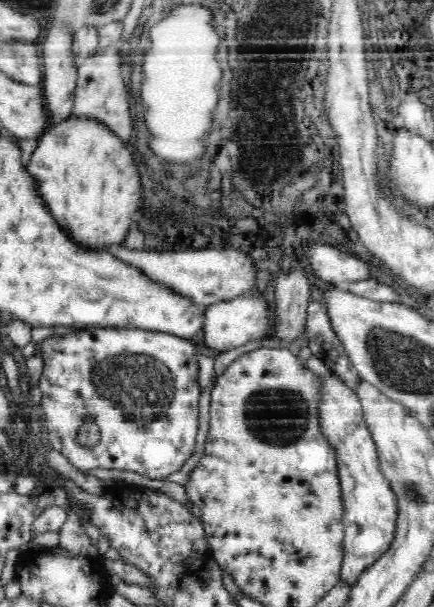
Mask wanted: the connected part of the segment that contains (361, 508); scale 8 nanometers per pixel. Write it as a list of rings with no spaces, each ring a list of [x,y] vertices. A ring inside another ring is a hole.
[[[333,373],[323,377],[323,387],[319,389],[319,425],[331,448],[335,449],[344,506],[344,560],[339,579],[353,585],[367,568],[391,549],[397,525],[395,492],[381,471],[376,445],[367,429],[360,397],[341,377],[335,377]]]

